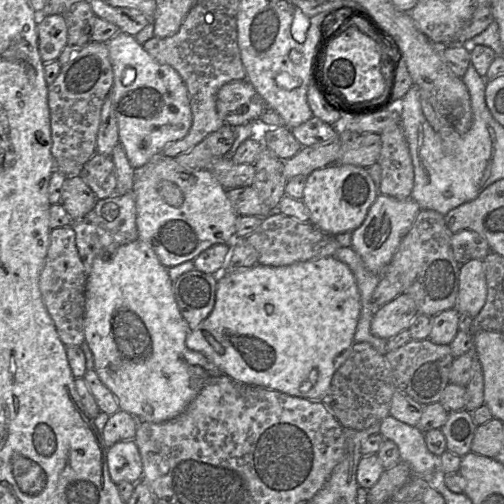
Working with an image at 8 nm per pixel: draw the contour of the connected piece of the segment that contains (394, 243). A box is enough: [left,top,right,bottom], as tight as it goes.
[351,194,420,275]

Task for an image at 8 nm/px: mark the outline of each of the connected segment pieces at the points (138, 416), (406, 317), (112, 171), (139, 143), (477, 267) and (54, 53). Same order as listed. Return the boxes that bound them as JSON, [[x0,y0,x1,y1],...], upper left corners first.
[[84,239,224,423],[370,293,418,340],[78,153,116,199],[107,32,192,169],[455,259,487,317],[38,14,68,64]]

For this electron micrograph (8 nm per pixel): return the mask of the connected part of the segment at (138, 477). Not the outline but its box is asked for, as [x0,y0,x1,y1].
[107,440,142,484]

